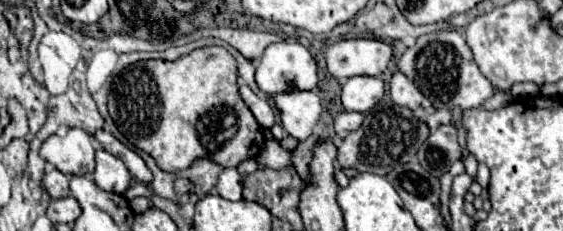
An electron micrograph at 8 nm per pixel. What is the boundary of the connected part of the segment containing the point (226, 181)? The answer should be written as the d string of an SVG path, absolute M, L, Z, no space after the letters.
M223 168L215 188L219 196L227 200L241 200L241 174L237 172L237 168Z

